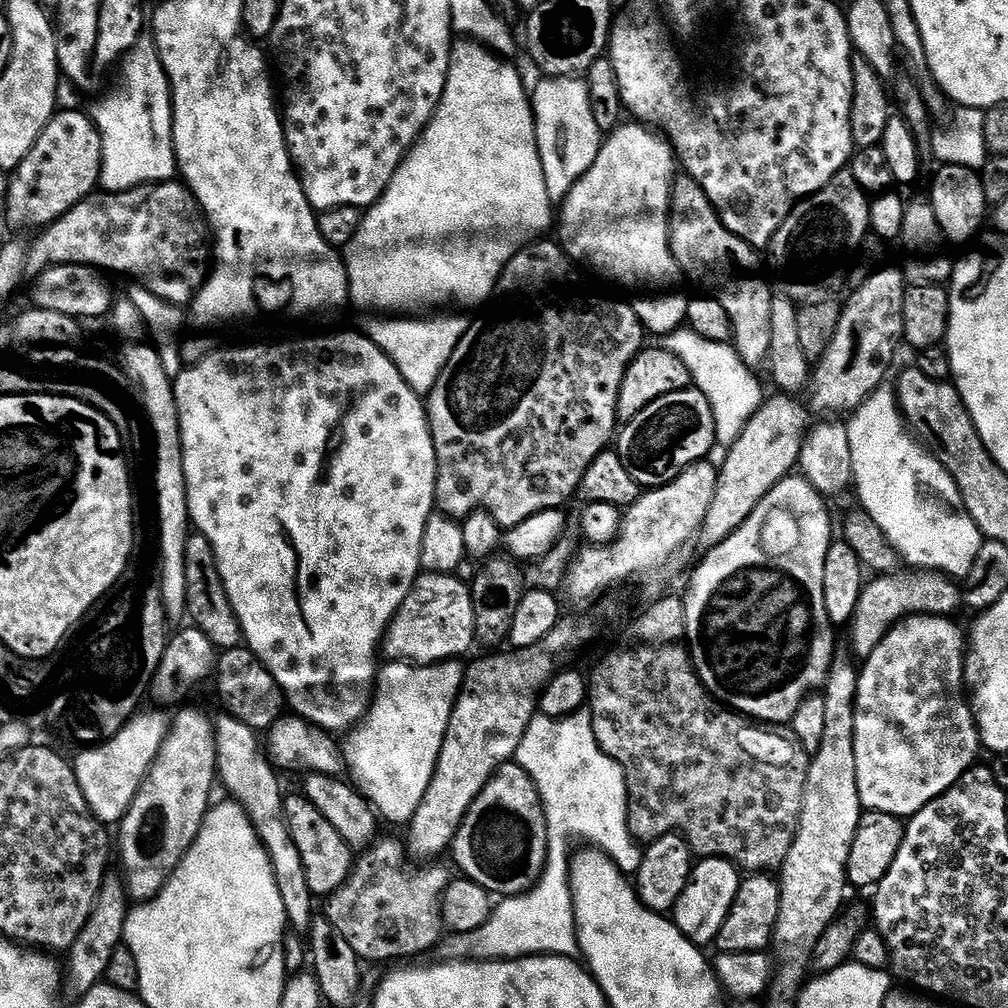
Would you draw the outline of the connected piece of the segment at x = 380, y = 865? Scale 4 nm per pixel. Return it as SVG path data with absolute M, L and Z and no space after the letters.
M381 835L371 846L363 849L363 851L355 857L352 872L346 878L344 885L323 901L322 911L324 916L329 920L330 924L342 934L342 937L346 938L347 944L354 950L354 954L357 955L360 962L366 962L366 960L396 960L399 956L416 956L419 952L426 951L429 953L432 949L435 949L436 945L439 944L446 935L442 905L444 902L444 892L447 891L450 883L450 875L448 876L447 870L440 865L440 862L428 862L425 863L428 864L425 868L415 868L414 865L408 864L408 860L410 861L410 852L403 839L395 840L392 836Z

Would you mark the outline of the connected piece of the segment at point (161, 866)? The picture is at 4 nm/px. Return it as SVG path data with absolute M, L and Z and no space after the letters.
M183 708L176 717L171 717L168 737L162 742L128 813L118 824L119 871L127 895L136 902L152 900L162 886L166 886L172 872L198 838L204 816L214 800L212 787L218 784L213 725L198 709Z

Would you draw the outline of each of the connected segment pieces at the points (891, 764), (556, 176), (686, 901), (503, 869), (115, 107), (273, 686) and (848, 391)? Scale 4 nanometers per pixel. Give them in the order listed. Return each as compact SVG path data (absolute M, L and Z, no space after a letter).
M908 616L904 620L899 620L892 625L888 633L882 638L882 642L878 642L878 646L873 652L863 661L862 667L858 672L858 690L856 691L856 713L854 714L854 758L856 759L856 781L858 782L858 798L860 799L861 809L869 812L885 812L891 816L901 818L911 818L915 816L918 810L922 810L934 798L938 798L943 792L954 788L963 776L969 775L973 771L974 765L977 763L976 755L982 752L980 743L980 730L976 727L976 718L972 711L972 706L969 697L966 695L966 636L960 633L960 628L956 624L951 624L953 621L946 616Z
M572 76L543 77L532 90L536 121L536 148L542 158L542 186L554 202L564 197L593 165L600 152L602 131L596 124L591 108L588 83Z
M721 856L703 857L693 867L690 878L686 882L686 890L682 890L682 898L678 898L676 907L670 913L670 919L676 925L676 929L694 945L715 945L718 934L722 930L722 922L726 922L730 908L738 898L741 879L741 869L729 860L724 860Z
M509 762L497 770L491 782L478 794L470 806L458 834L452 839L450 856L456 859L463 875L482 886L490 894L505 898L520 896L531 891L543 876L547 864L548 823L544 817L544 804L536 783L526 774L523 766Z
M141 35L140 41L124 55L118 65L120 77L116 85L96 104L90 117L101 136L101 172L99 187L106 192L125 192L153 182L168 182L177 175L176 152L172 149L172 87L156 52L151 35Z
M246 646L226 648L219 653L214 669L215 680L220 700L224 703L223 711L236 716L238 722L250 726L257 734L267 733L276 720L285 715L284 691L270 674L270 670L266 670L264 663Z
M899 267L884 268L876 272L852 297L848 305L843 305L838 322L838 330L834 330L834 338L830 346L826 346L826 354L815 361L810 372L810 393L812 392L812 408L816 412L845 412L851 414L860 407L861 402L872 395L885 383L884 375L896 356L896 347L901 347L904 335L904 293L906 277Z

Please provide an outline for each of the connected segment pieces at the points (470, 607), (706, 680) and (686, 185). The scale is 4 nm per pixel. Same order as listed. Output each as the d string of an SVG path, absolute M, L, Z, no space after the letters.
M424 572L416 579L406 602L398 610L393 618L388 633L384 636L382 652L388 655L392 662L404 661L421 666L425 664L443 664L464 658L471 650L472 644L477 643L476 627L474 626L474 602L472 601L472 589L467 583L460 581L461 577L446 572Z
M793 474L778 482L766 498L746 518L746 522L730 538L722 543L709 547L704 561L696 568L692 576L692 585L688 588L688 596L683 597L686 606L686 634L688 635L688 648L692 652L692 664L696 668L698 678L706 686L711 696L716 697L721 704L727 704L734 712L747 716L757 722L768 726L784 726L792 721L798 706L813 695L812 691L823 689L828 683L828 672L832 669L832 662L837 655L836 636L832 620L826 614L826 598L824 597L824 575L826 574L826 554L834 542L832 536L832 520L828 517L828 508L825 497L816 491L810 482L799 474Z
M684 174L672 185L671 212L668 215L669 248L679 271L687 275L712 299L722 302L722 310L732 320L734 347L745 366L759 369L770 350L770 314L773 289L768 289L760 273L760 256L720 220L716 207L706 198L700 184Z

